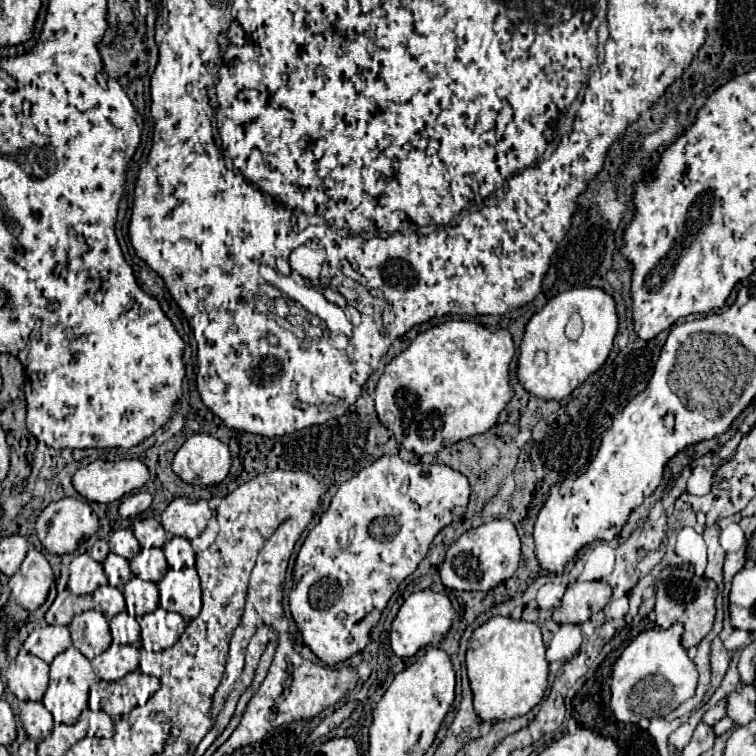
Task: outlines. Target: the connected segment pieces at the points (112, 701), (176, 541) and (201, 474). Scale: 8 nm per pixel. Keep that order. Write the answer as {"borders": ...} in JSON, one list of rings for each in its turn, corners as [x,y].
{"borders":[[[[138,670],[116,682],[100,682],[97,688],[90,690],[88,706],[92,711],[104,710],[112,718],[124,716],[134,706],[146,704],[146,700],[160,688],[160,680],[156,676],[148,676]]],[[[174,536],[172,540],[168,540],[164,544],[164,554],[168,560],[168,566],[174,570],[182,570],[182,568],[192,568],[194,566],[194,550],[190,546],[190,540]]],[[[210,434],[190,436],[172,460],[172,470],[184,482],[196,486],[220,484],[228,476],[230,466],[228,446]]]]}

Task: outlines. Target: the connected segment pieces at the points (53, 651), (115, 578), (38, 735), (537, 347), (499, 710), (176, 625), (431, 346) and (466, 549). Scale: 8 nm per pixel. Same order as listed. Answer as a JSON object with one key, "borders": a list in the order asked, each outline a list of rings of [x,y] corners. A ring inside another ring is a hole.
{"borders":[[[[48,624],[48,626],[34,630],[24,640],[24,648],[30,654],[42,658],[46,664],[50,664],[54,656],[58,656],[60,652],[64,652],[70,646],[72,646],[72,640],[70,640],[68,626],[50,626]]],[[[110,552],[108,558],[102,562],[104,566],[104,572],[106,572],[106,578],[112,586],[118,586],[122,588],[130,578],[132,578],[132,572],[130,572],[130,566],[128,566],[128,560]]],[[[24,702],[20,706],[18,716],[28,736],[36,742],[44,740],[52,732],[52,714],[44,710],[42,702]]],[[[572,288],[562,294],[556,294],[546,302],[546,306],[530,318],[526,324],[516,376],[522,388],[542,400],[562,400],[570,396],[588,376],[600,370],[606,362],[612,342],[618,328],[616,304],[600,288]],[[572,314],[580,314],[584,320],[582,336],[576,342],[570,342],[564,334],[564,328]]],[[[494,616],[474,630],[466,652],[466,668],[474,694],[474,708],[482,720],[524,716],[544,696],[548,686],[548,660],[540,626],[508,616]]],[[[156,608],[154,612],[144,614],[140,618],[140,628],[142,628],[142,648],[160,652],[176,644],[176,640],[182,636],[186,628],[186,622],[176,612]]],[[[452,320],[452,322],[446,322],[442,326],[436,326],[436,328],[430,328],[422,334],[416,336],[416,340],[408,346],[406,352],[402,352],[398,358],[394,358],[390,364],[386,364],[384,368],[384,374],[380,376],[378,384],[376,384],[376,398],[374,398],[374,406],[376,406],[376,414],[380,418],[380,422],[384,426],[388,426],[388,430],[392,430],[392,436],[396,438],[396,442],[400,446],[404,446],[408,452],[414,452],[418,456],[424,456],[424,454],[432,454],[432,452],[438,452],[446,446],[452,446],[456,444],[458,440],[464,440],[464,438],[470,438],[470,436],[476,436],[476,434],[484,434],[492,424],[496,424],[496,418],[498,414],[504,410],[504,406],[510,402],[512,398],[512,390],[510,390],[510,384],[508,384],[508,366],[510,366],[510,360],[514,356],[514,344],[512,344],[512,338],[506,330],[502,328],[494,328],[494,326],[480,326],[480,324],[474,324],[474,322],[468,322],[468,320]]],[[[506,518],[490,520],[478,528],[464,532],[446,552],[440,568],[440,578],[452,590],[482,590],[488,592],[496,584],[510,578],[520,564],[520,538],[514,524]]]]}

